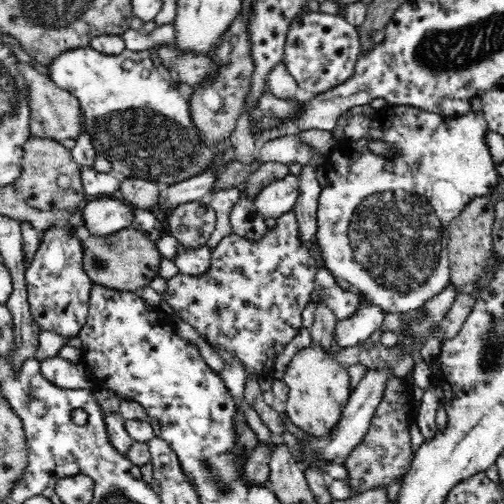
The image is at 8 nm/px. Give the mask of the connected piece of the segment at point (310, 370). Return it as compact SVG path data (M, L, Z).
M310 346L292 356L282 379L288 385L289 392L282 407L290 422L304 430L310 438L326 436L338 424L351 396L348 369L326 351Z

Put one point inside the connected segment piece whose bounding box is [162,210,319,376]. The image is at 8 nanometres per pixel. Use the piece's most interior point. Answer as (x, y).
(251, 301)

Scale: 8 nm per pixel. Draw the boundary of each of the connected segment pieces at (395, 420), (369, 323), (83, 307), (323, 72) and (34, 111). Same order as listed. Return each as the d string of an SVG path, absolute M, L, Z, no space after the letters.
M394 376L386 382L382 403L375 411L364 440L350 452L346 462L342 462L348 472L344 480L354 495L379 486L388 488L394 480L402 478L409 471L415 457L410 443L410 424L413 421L411 403L415 401L411 390L412 383L407 382L406 376Z
M364 295L361 296L363 306L354 316L340 320L336 324L336 345L338 348L350 348L364 343L376 330L384 328L387 324L385 312L372 303Z
M65 224L44 231L32 263L27 265L25 283L33 319L41 331L51 331L68 337L79 336L87 322L89 299L93 288L84 271L83 248L78 238Z
M315 7L290 22L284 46L284 61L288 72L302 90L314 94L326 92L352 76L361 54L357 27L340 15L320 12Z
M17 62L17 67L28 85L31 138L52 138L59 142L72 138L76 141L83 133L82 126L86 123L82 118L79 100L71 92L56 86L47 75L41 74L36 69L21 62Z

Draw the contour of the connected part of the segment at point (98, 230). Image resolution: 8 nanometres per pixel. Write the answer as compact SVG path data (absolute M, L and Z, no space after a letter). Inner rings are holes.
M116 194L89 201L82 210L82 219L84 219L84 225L86 225L89 233L102 236L118 232L124 227L134 227L134 210L132 205L126 203Z

